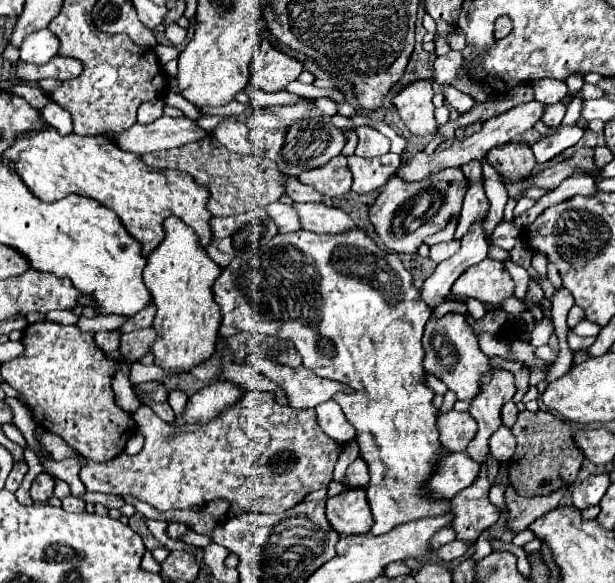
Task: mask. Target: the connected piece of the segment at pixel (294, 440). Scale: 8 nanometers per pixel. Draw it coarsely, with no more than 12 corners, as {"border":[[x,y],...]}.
{"border":[[247,392],[209,424],[141,404],[139,454],[81,460],[89,492],[159,512],[283,512],[343,452],[313,410]]}

